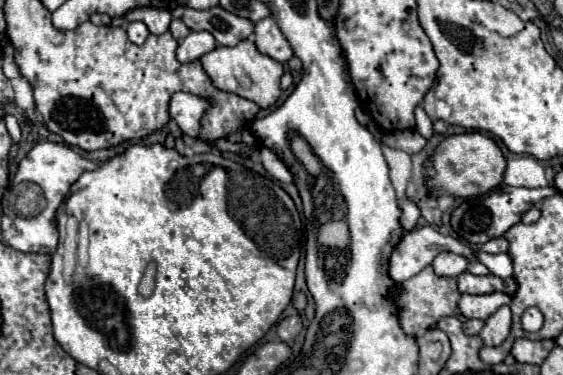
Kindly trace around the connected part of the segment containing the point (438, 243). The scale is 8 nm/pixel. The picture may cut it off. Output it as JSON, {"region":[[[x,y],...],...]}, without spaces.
{"region":[[[424,226],[402,236],[388,260],[388,274],[396,284],[404,282],[422,268],[426,268],[442,250],[456,252],[468,258],[468,262],[476,260],[474,248],[470,248],[466,242],[452,236],[442,236],[432,226]]]}

